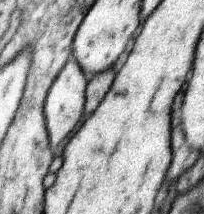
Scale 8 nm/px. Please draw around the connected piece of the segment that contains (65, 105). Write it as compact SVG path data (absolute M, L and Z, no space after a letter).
M72 56L52 85L46 104L51 147L58 148L80 124L87 102L89 79L77 58Z

